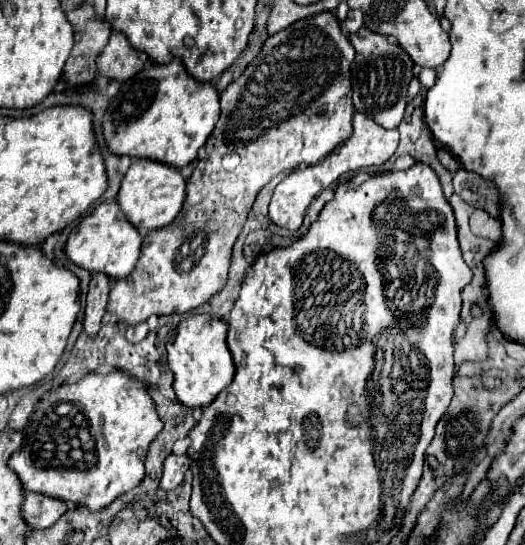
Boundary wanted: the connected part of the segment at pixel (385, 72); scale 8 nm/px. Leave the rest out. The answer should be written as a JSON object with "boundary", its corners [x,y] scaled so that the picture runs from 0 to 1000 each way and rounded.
{"boundary":[[[690,48],[682,59],[663,66],[667,81],[678,92],[678,106],[670,114],[670,169],[674,169],[674,198],[705,217],[712,217],[731,235],[754,235],[766,220],[773,198],[773,165],[785,147],[785,110],[781,103],[739,66],[716,62]]]}

